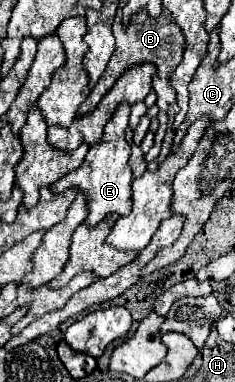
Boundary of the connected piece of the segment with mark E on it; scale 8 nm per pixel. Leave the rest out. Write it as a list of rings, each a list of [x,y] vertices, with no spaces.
[[[120,103],[118,111],[114,111],[112,119],[104,127],[102,139],[94,147],[90,147],[90,151],[86,153],[82,167],[70,171],[70,175],[64,175],[62,179],[58,179],[52,185],[54,193],[62,193],[74,185],[82,193],[86,193],[86,197],[88,197],[88,219],[86,219],[86,223],[90,227],[98,225],[110,213],[118,213],[118,215],[130,213],[130,207],[132,207],[132,199],[130,199],[130,195],[132,195],[132,189],[130,189],[132,171],[128,165],[130,145],[124,139],[124,129],[128,127],[128,117],[130,117],[130,103]]]

